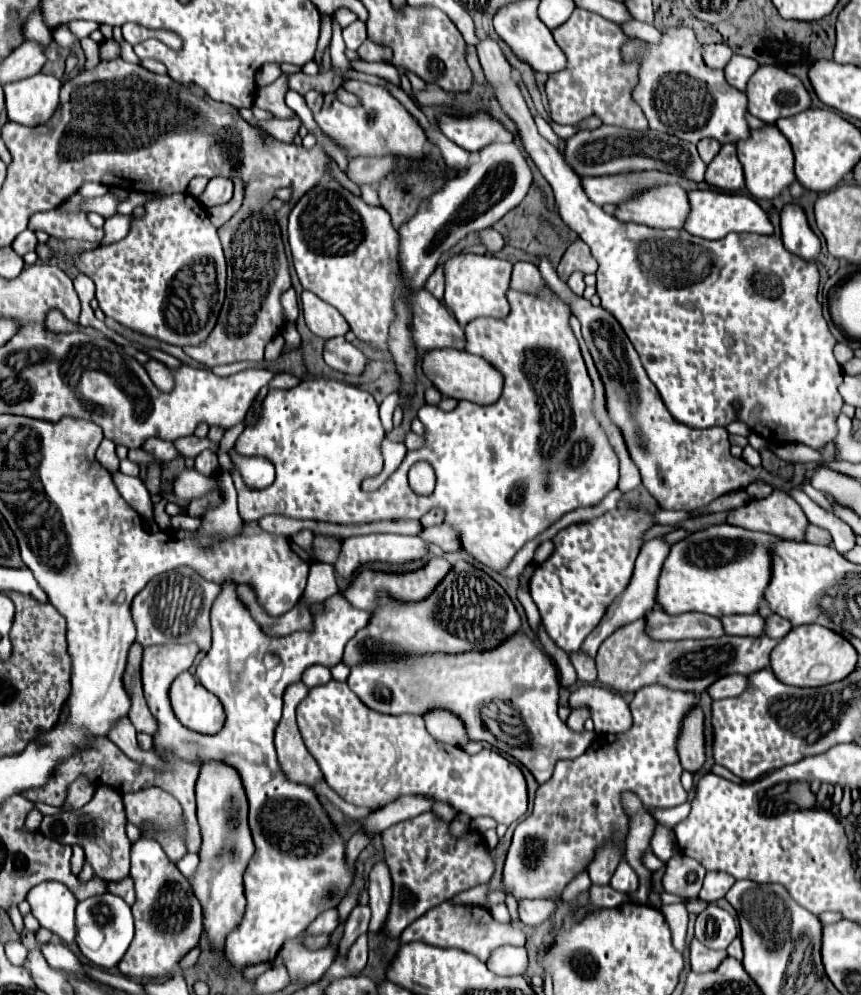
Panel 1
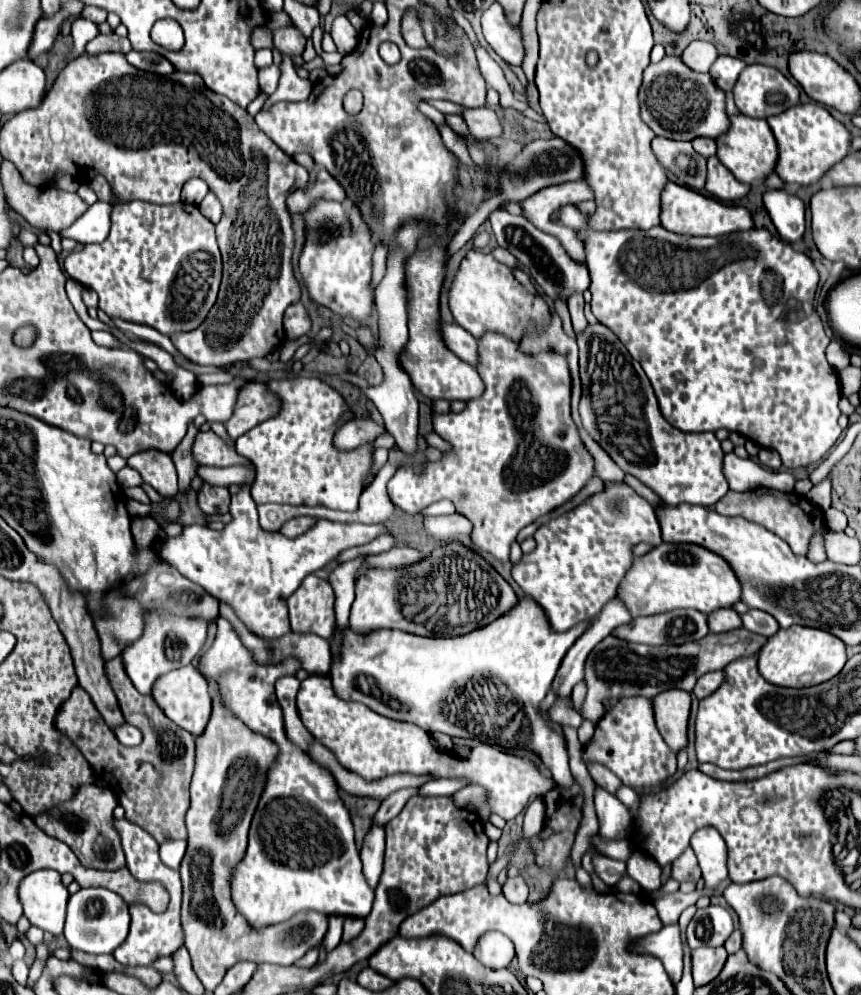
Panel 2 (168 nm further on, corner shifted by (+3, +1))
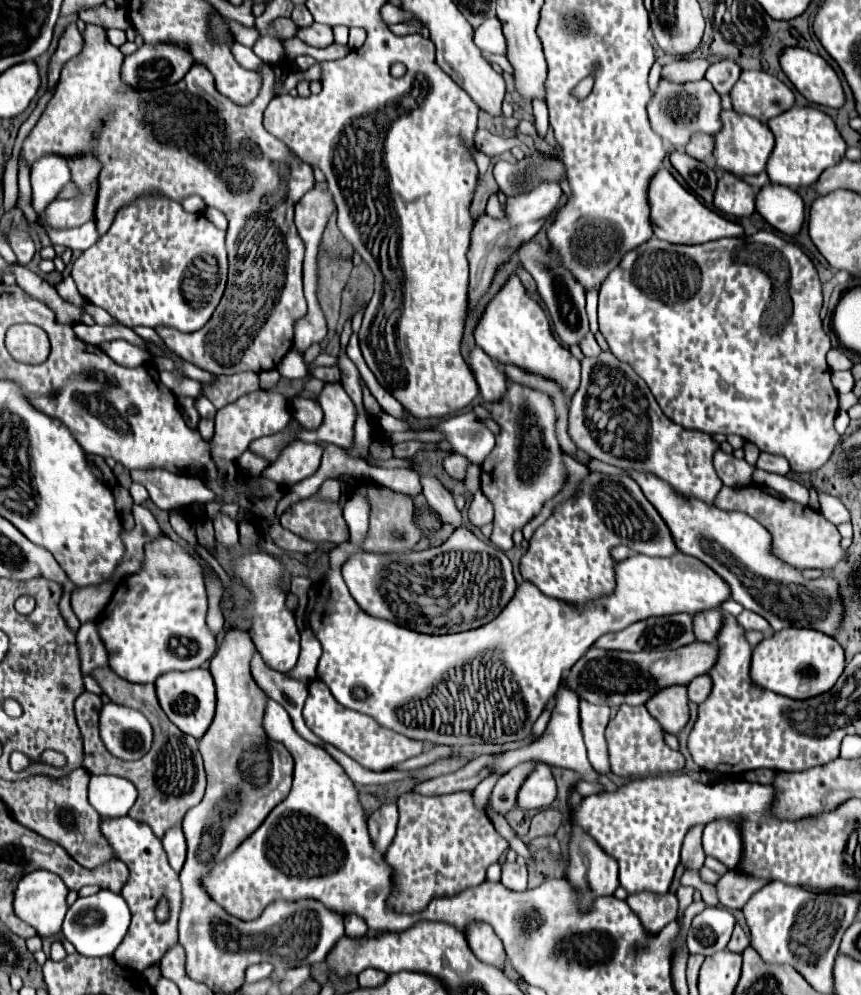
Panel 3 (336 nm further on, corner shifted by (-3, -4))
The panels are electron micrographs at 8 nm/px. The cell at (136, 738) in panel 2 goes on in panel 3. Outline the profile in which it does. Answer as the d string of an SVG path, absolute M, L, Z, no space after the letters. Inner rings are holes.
M108 702L100 710L100 738L120 760L138 760L152 746L152 726L134 708Z

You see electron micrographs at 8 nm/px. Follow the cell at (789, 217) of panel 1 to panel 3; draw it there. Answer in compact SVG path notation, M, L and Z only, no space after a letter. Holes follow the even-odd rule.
M766 184L756 194L758 214L778 232L794 236L804 222L804 202L802 198L786 186Z

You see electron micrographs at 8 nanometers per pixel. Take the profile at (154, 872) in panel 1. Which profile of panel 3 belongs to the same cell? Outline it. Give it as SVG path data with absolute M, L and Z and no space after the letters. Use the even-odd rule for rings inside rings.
M130 816L104 818L100 824L100 830L102 830L102 836L108 840L114 856L118 856L118 860L122 860L130 872L120 894L124 896L124 900L132 912L132 924L128 928L126 938L122 940L122 944L114 950L114 960L122 968L142 972L148 966L160 962L164 952L178 942L178 912L180 912L178 874L170 868L170 864L166 860L166 852L148 824L132 820ZM160 900L166 900L168 908L170 908L168 920L162 924L156 920L156 914L154 914L156 904Z

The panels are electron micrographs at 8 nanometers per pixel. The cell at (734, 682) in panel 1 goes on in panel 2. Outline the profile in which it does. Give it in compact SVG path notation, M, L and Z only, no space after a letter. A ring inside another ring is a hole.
M712 671L704 677L700 677L700 683L696 683L696 687L694 687L694 695L698 699L704 699L704 697L712 695L722 683L724 683L724 671Z

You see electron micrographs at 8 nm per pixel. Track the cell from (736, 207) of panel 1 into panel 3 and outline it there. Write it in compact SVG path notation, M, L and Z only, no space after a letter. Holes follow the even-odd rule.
M660 168L650 184L648 184L648 204L650 204L650 222L654 228L654 236L658 240L666 240L670 244L704 244L710 240L742 236L742 226L722 218L718 212L706 208L694 194L684 190L676 178Z

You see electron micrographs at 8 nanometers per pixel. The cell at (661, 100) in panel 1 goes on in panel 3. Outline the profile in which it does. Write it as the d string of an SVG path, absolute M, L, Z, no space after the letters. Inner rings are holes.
M660 80L656 94L648 104L648 118L654 132L662 140L668 140L672 146L676 146L676 150L682 150L694 132L714 134L718 132L718 128L722 128L720 110L720 96L718 92L714 92L708 80L688 84L670 84L668 80Z

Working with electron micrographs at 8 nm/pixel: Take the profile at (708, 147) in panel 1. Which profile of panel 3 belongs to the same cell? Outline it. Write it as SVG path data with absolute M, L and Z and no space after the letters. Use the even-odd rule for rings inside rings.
M694 134L690 142L684 146L684 152L696 160L708 160L712 154L712 136L710 134Z

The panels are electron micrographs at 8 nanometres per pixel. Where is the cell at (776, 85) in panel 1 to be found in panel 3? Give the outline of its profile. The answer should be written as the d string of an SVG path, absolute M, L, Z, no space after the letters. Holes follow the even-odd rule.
M758 70L742 72L730 98L738 114L754 116L760 122L768 122L794 106L794 92L778 78Z

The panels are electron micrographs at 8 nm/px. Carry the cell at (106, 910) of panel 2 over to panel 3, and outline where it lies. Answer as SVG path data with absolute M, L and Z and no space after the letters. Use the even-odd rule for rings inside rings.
M100 890L94 896L86 896L86 898L78 896L78 900L66 912L66 918L62 924L62 934L66 940L70 940L74 944L78 954L102 958L102 956L114 954L118 944L126 936L128 926L130 926L130 910L128 910L128 904L124 902L124 898L110 890Z

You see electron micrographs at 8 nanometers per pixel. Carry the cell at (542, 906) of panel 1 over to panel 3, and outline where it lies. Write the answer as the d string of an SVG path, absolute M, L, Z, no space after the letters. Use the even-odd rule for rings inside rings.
M508 860L502 862L502 880L500 882L506 888L522 892L522 890L526 890L526 880L528 880L526 866L520 866L518 862L508 862Z

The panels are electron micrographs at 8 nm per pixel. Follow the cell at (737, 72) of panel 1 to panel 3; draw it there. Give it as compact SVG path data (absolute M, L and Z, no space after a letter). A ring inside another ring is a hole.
M720 60L706 70L704 78L714 86L718 94L728 94L736 84L738 76L740 76L738 64L734 64L732 60Z

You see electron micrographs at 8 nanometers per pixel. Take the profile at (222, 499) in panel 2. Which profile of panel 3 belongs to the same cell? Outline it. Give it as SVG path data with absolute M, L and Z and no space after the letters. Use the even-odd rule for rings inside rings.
M218 514L214 520L214 530L216 530L216 540L226 546L226 548L234 548L238 544L238 524L234 520L230 520L224 514Z

